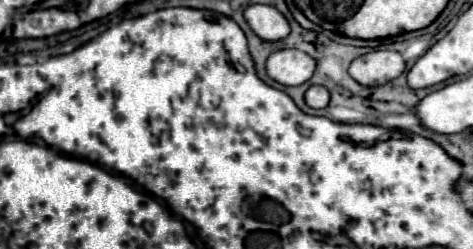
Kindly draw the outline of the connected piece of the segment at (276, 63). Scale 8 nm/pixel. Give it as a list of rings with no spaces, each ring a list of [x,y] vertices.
[[[276,50],[266,60],[266,74],[282,86],[300,86],[310,80],[316,62],[300,50]]]

